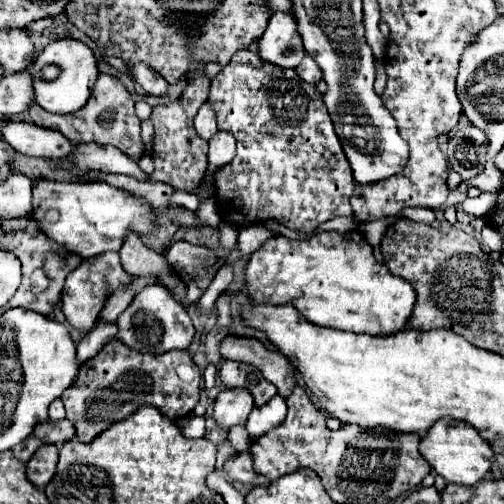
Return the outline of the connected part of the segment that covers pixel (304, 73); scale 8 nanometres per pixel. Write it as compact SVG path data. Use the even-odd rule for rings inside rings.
M308 55L300 61L300 65L296 67L296 73L298 73L298 77L300 77L302 81L306 81L306 83L316 83L316 81L320 81L320 69L318 69L318 65L314 65L314 59L308 57Z

